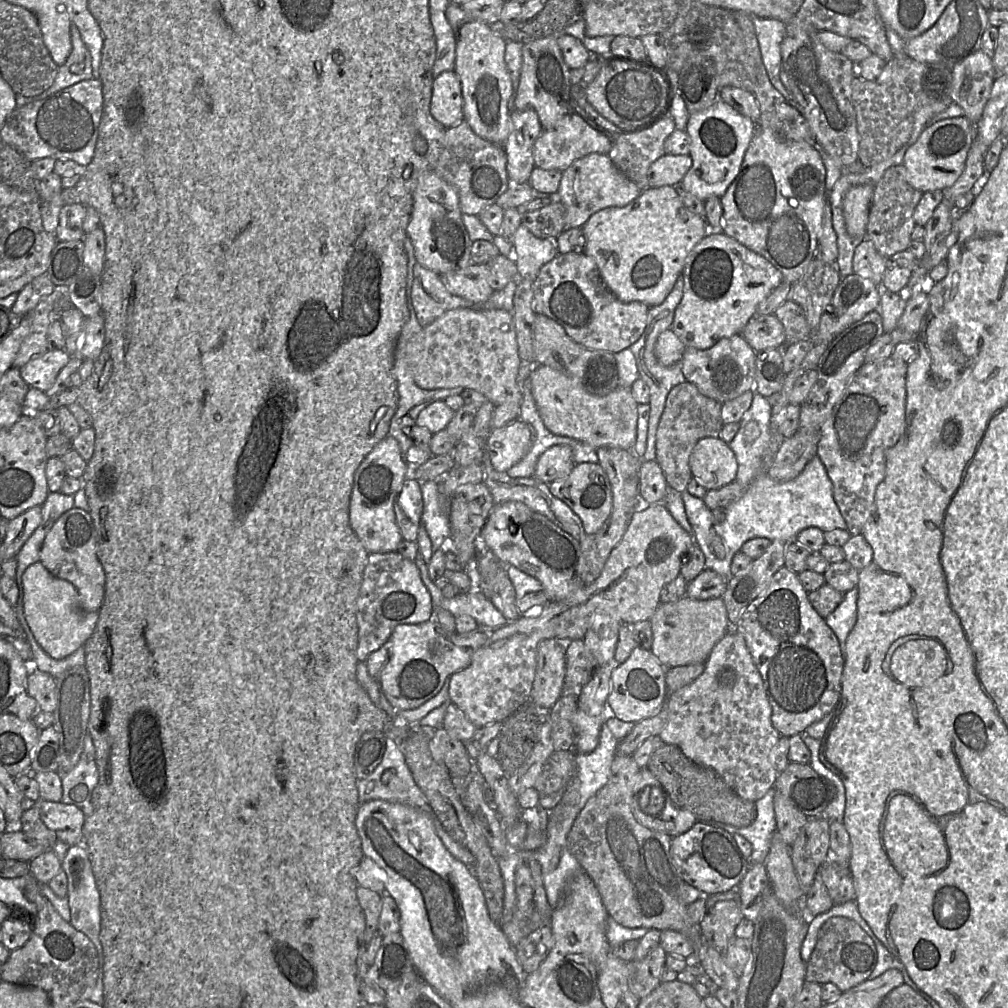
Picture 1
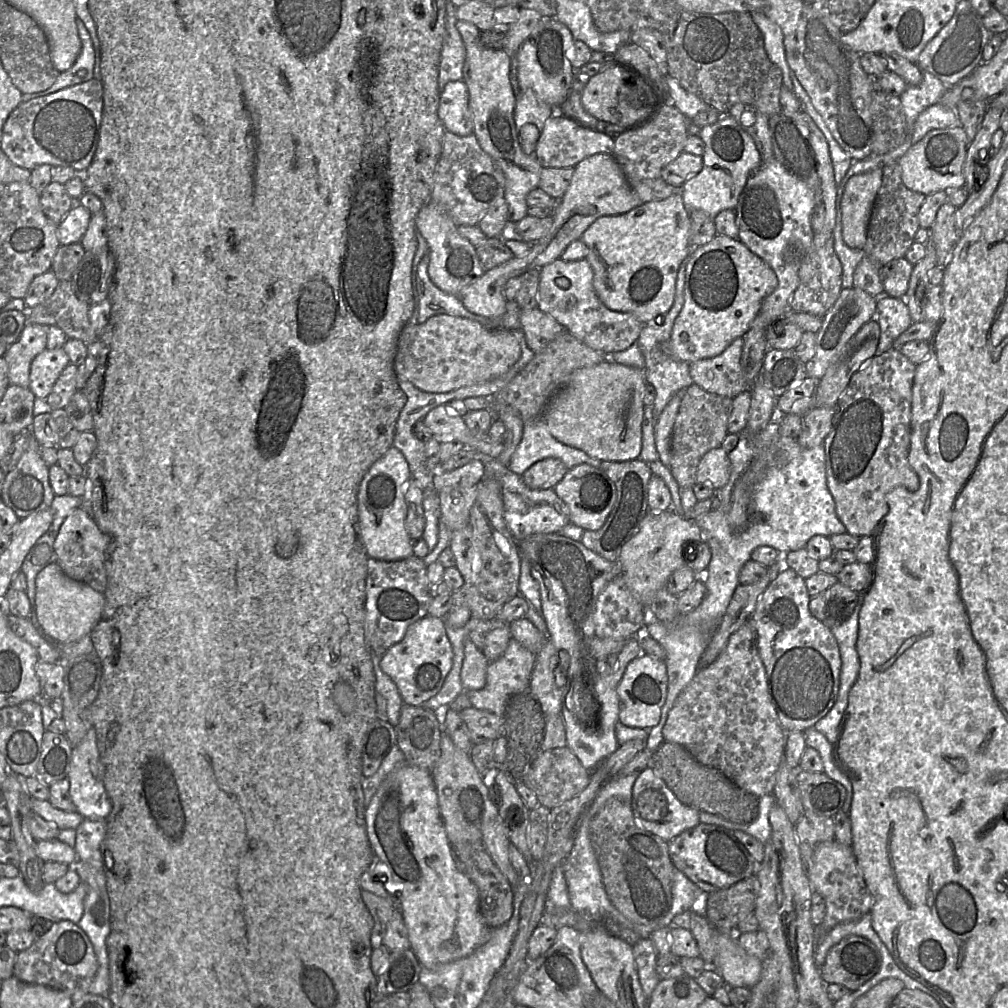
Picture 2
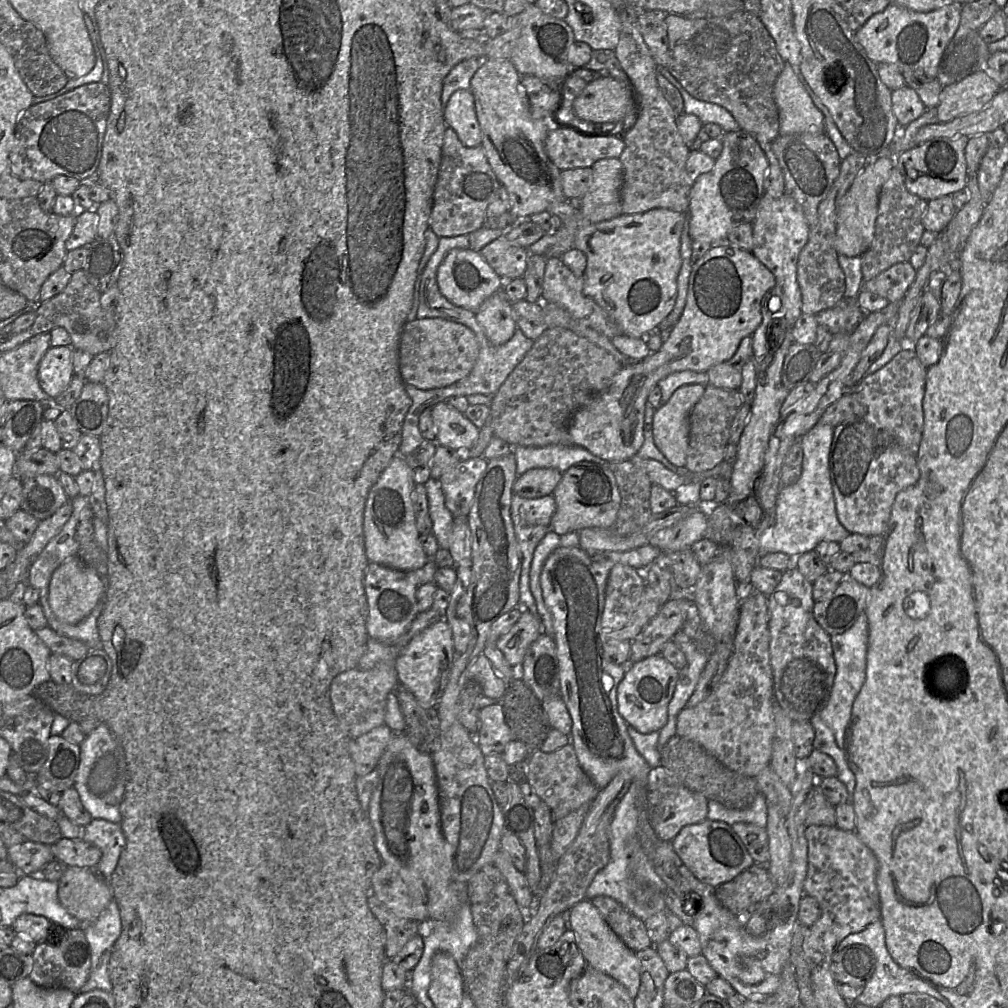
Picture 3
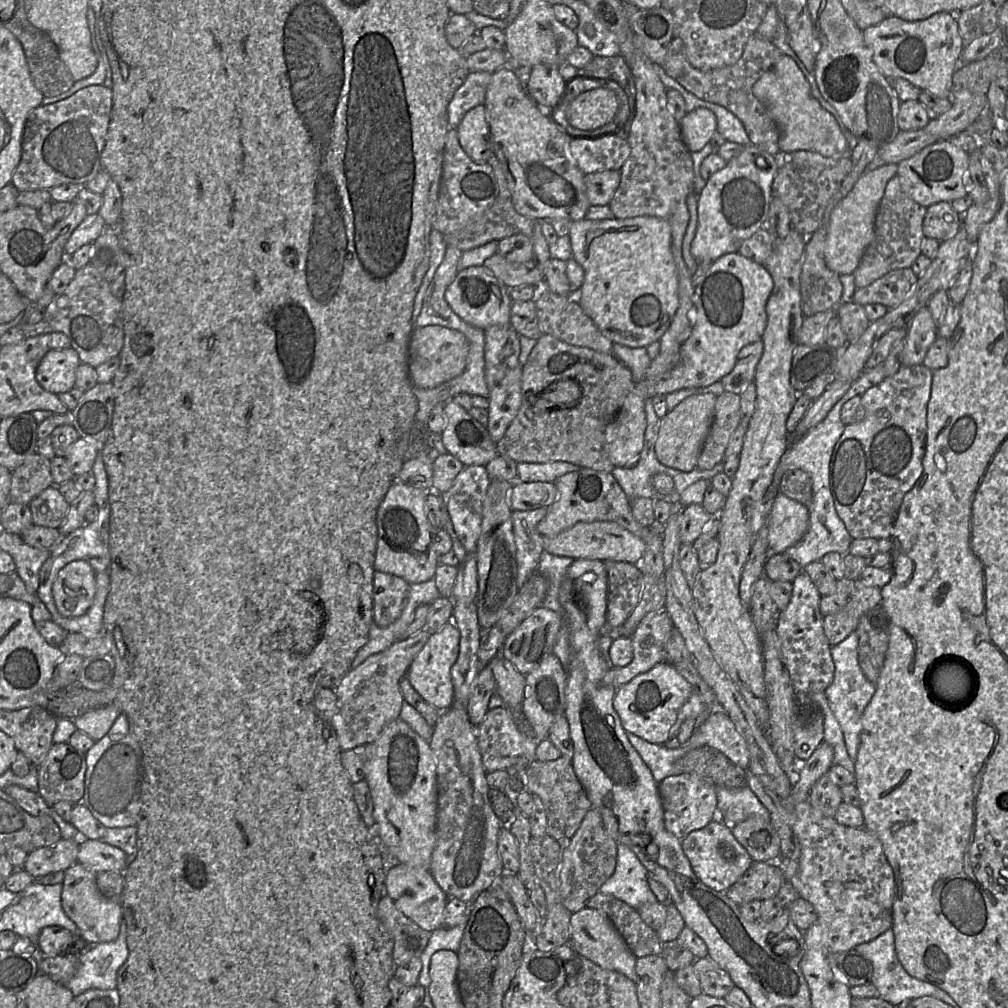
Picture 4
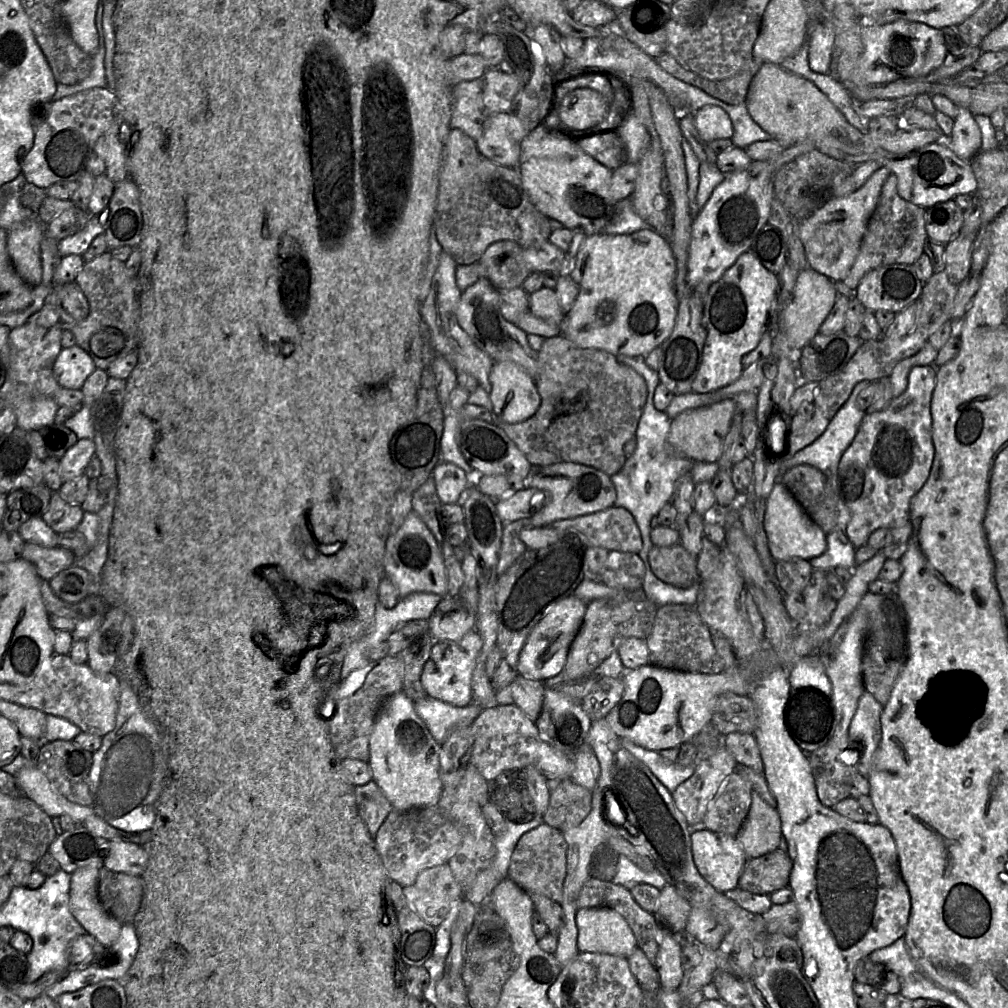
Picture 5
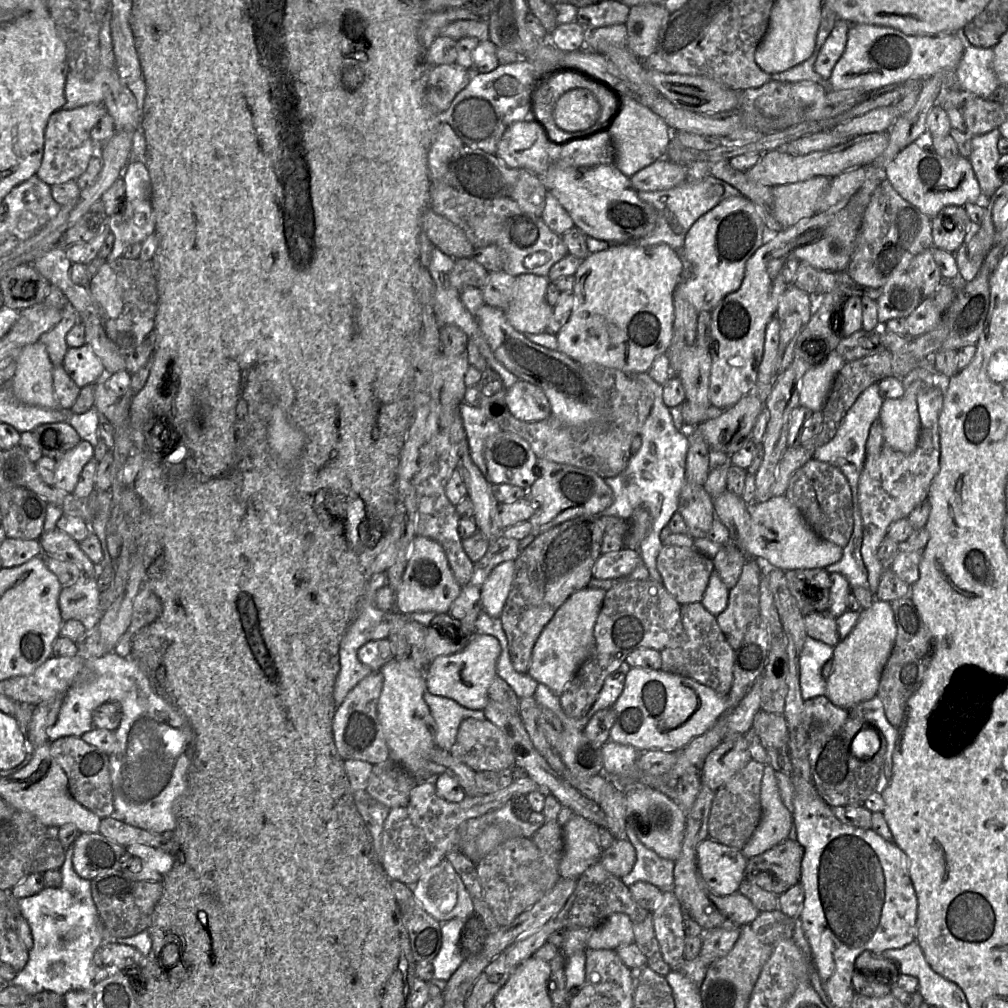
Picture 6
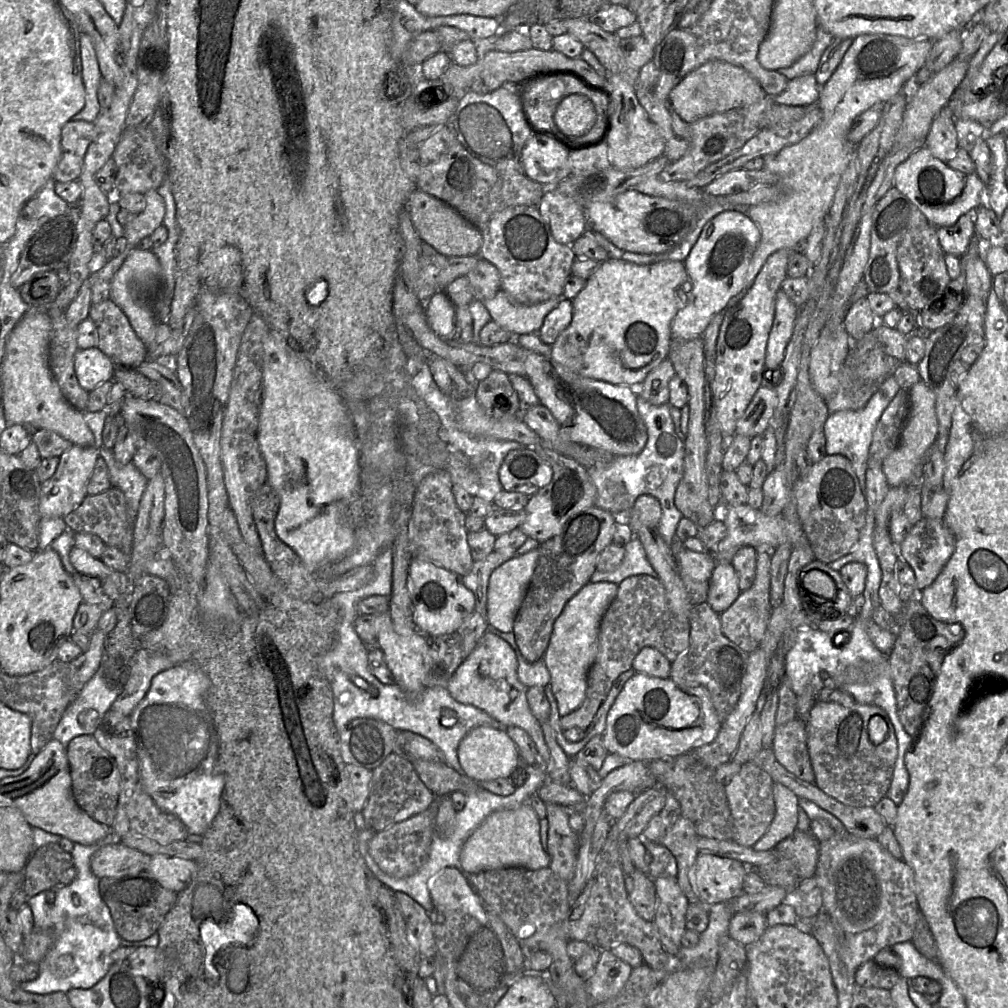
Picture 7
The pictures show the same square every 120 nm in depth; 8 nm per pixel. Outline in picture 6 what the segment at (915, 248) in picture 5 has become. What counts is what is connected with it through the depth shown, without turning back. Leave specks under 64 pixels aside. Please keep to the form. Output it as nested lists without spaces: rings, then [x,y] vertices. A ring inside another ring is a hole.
[[[888,179],[875,190],[866,209],[857,245],[846,272],[865,287],[882,288],[907,272],[912,259],[933,246],[931,218],[906,201]]]

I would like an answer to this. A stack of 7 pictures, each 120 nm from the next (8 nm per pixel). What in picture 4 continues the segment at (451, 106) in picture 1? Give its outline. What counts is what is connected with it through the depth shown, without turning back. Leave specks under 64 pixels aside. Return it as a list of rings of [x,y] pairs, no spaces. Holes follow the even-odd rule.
[[[485,106],[469,110],[456,128],[460,145],[477,163],[488,162],[493,155],[490,129],[485,115]]]

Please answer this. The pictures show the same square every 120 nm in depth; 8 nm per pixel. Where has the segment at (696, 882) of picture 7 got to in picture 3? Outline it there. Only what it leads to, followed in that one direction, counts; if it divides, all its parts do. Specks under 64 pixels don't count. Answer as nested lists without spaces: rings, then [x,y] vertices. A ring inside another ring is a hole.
[[[706,819],[682,828],[671,842],[676,854],[702,883],[716,889],[732,881],[744,870],[755,864],[746,846],[732,827],[722,821]]]

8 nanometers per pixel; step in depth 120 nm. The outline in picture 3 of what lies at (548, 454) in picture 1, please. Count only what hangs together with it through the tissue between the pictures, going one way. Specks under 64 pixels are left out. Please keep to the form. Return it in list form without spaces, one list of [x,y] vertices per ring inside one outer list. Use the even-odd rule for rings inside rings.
[[[533,468],[518,476],[513,494],[534,499],[553,494],[562,474],[555,468]]]

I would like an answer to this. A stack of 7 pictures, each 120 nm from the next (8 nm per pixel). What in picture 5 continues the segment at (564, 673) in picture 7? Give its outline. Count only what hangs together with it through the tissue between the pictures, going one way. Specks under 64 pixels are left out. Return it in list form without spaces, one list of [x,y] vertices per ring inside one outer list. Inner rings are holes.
[[[571,596],[558,602],[533,628],[518,661],[518,673],[526,678],[545,681],[559,675],[566,664],[570,646],[583,623],[588,603]]]

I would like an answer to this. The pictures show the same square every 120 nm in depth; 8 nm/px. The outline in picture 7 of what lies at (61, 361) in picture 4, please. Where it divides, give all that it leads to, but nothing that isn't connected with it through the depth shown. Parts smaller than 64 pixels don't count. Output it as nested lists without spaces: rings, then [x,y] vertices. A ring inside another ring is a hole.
[[[98,347],[79,349],[74,356],[74,370],[80,386],[87,392],[113,380],[115,364]]]

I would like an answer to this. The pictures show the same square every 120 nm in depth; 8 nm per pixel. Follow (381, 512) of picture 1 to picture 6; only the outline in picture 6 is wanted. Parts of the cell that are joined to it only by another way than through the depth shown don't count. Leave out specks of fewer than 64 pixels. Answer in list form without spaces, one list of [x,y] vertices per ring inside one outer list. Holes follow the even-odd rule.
[[[417,535],[402,584],[396,592],[396,610],[404,615],[426,611],[435,614],[448,613],[461,590],[462,586],[456,581],[442,546],[430,538]]]

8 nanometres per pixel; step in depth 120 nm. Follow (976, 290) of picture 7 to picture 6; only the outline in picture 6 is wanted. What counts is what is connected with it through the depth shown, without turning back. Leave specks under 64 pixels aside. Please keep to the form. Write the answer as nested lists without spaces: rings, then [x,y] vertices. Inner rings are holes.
[[[972,222],[963,243],[954,253],[959,273],[966,282],[976,277],[988,253],[985,252],[985,247],[983,246],[984,235],[985,231],[981,224]]]

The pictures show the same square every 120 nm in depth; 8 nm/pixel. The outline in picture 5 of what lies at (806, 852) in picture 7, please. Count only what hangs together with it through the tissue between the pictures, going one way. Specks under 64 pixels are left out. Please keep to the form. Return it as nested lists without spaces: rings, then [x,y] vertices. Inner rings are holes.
[[[780,848],[756,858],[748,858],[738,887],[761,895],[789,886],[793,862],[788,852]]]

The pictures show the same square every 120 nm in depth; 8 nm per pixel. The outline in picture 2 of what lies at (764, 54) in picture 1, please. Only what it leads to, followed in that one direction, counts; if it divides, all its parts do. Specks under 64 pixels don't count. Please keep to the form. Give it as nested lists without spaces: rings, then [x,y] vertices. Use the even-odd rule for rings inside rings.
[[[752,12],[752,19],[764,38],[764,47],[769,59],[782,71],[783,85],[793,91],[790,79],[790,67],[786,60],[784,35],[781,27],[761,12]]]

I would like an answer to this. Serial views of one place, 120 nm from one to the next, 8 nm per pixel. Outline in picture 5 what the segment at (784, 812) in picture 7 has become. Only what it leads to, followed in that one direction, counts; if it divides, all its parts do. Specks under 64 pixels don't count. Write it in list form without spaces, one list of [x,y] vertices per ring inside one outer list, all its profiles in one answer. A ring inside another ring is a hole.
[[[753,792],[749,813],[736,839],[748,858],[760,857],[779,848],[782,837],[777,809]]]

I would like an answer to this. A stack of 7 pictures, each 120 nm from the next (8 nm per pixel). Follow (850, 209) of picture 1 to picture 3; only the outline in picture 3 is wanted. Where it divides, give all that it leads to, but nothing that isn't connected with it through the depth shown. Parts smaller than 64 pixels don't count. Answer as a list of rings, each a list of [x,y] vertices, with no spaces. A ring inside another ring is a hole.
[[[882,157],[869,161],[854,179],[851,187],[842,198],[836,219],[835,249],[847,257],[862,256],[869,248],[875,232],[878,214],[879,195],[883,184],[895,167],[895,157]]]

